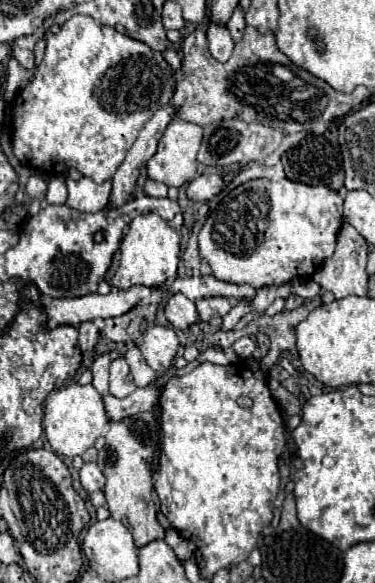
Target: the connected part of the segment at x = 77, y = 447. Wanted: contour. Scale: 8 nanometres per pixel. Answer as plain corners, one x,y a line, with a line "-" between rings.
86,369
81,374
81,379
72,382
67,387
51,391
45,399
45,415
43,415
43,431
47,435
49,445
61,457
75,457
83,455
99,435
107,429
107,415
103,407
103,399
92,385
91,371

